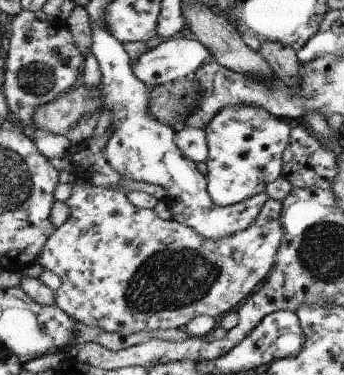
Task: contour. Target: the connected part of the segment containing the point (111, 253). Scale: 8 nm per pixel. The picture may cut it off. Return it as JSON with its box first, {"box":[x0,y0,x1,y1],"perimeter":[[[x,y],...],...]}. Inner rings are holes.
{"box":[37,180,284,335],"perimeter":[[[76,180],[71,185],[70,197],[64,202],[69,209],[69,217],[47,237],[37,261],[45,270],[51,271],[60,280],[60,287],[54,292],[54,306],[63,311],[69,318],[78,320],[85,326],[99,327],[99,330],[105,332],[118,332],[119,334],[130,335],[144,330],[183,329],[196,316],[214,318],[219,317],[221,313],[231,312],[242,304],[247,295],[257,287],[257,283],[265,280],[265,276],[269,269],[271,269],[277,249],[281,244],[282,232],[279,213],[284,205],[282,201],[274,201],[268,198],[267,202],[261,207],[259,214],[255,217],[253,224],[244,231],[236,232],[230,237],[205,240],[203,237],[196,235],[195,231],[183,226],[181,223],[174,220],[162,221],[151,209],[134,207],[123,193],[101,188],[100,186],[91,186],[89,183],[81,186]]]}

